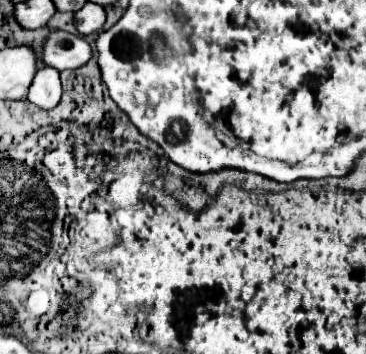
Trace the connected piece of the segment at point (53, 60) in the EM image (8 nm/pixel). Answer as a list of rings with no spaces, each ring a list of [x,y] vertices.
[[[56,30],[44,44],[42,60],[56,70],[76,70],[92,58],[90,44],[76,34]]]

